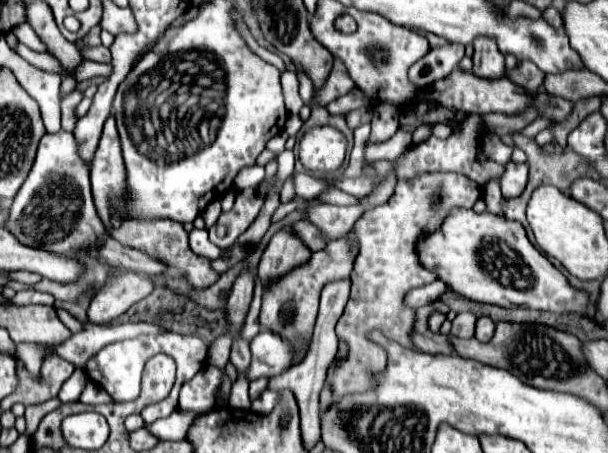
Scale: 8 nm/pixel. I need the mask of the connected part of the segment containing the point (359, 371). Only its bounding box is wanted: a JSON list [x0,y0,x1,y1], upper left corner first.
[327,173,481,397]

